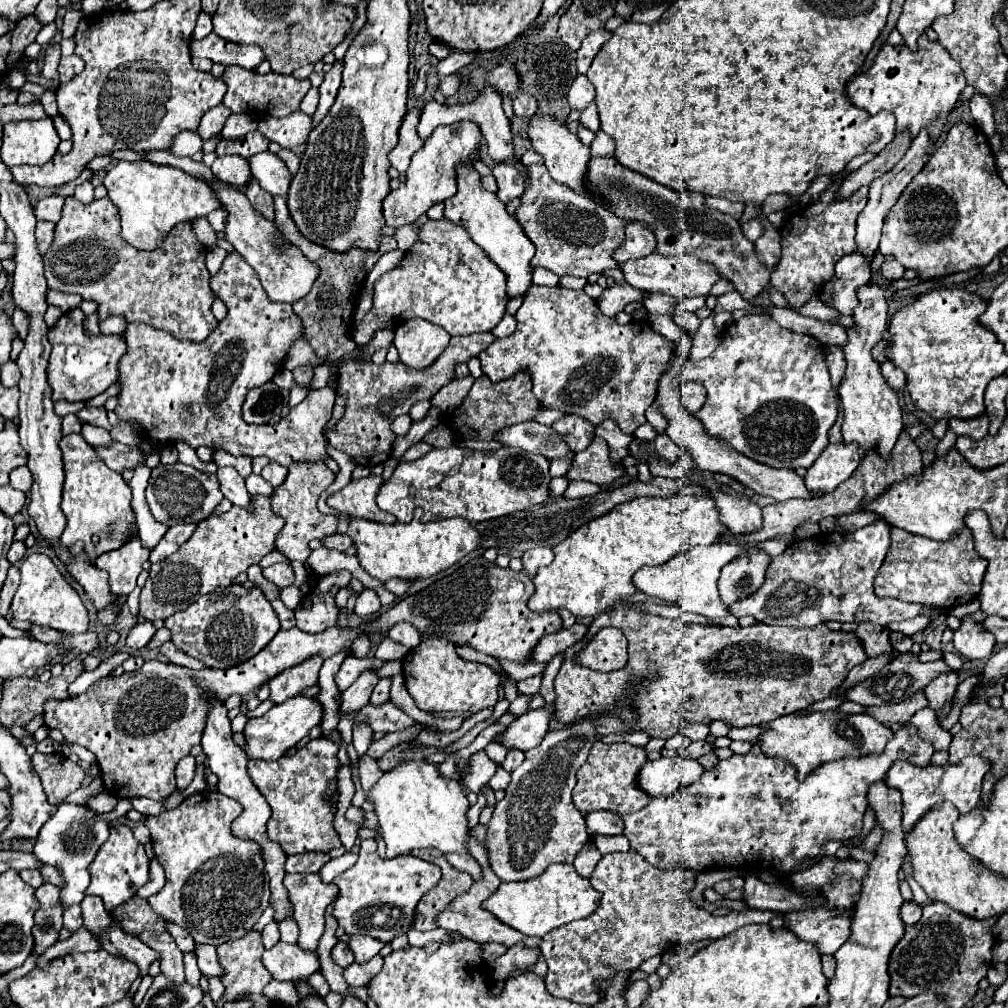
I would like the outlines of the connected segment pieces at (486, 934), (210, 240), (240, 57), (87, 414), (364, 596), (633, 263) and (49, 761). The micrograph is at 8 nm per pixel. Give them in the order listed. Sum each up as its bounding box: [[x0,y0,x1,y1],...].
[[436,835,540,948],[192,218,218,248],[190,32,264,70],[76,408,112,430],[354,588,380,618],[622,252,720,300],[32,754,84,806]]

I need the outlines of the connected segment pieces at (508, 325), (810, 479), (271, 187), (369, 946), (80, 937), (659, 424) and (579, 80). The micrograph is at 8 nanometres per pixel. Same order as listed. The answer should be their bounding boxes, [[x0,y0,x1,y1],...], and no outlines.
[[492,314,516,338],[804,444,862,492],[250,150,292,196],[350,936,386,964],[36,928,102,966],[646,400,668,434],[568,74,594,110]]

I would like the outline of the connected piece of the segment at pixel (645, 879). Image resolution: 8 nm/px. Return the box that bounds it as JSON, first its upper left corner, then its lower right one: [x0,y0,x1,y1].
[538,850,776,1006]

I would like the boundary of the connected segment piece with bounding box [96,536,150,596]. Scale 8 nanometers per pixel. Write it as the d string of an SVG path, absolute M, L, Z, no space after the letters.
M134 536L128 544L118 548L116 552L106 552L96 560L98 568L104 568L110 574L112 592L118 596L126 596L134 590L136 578L142 572L142 564L148 560L150 552L142 548L140 538Z

